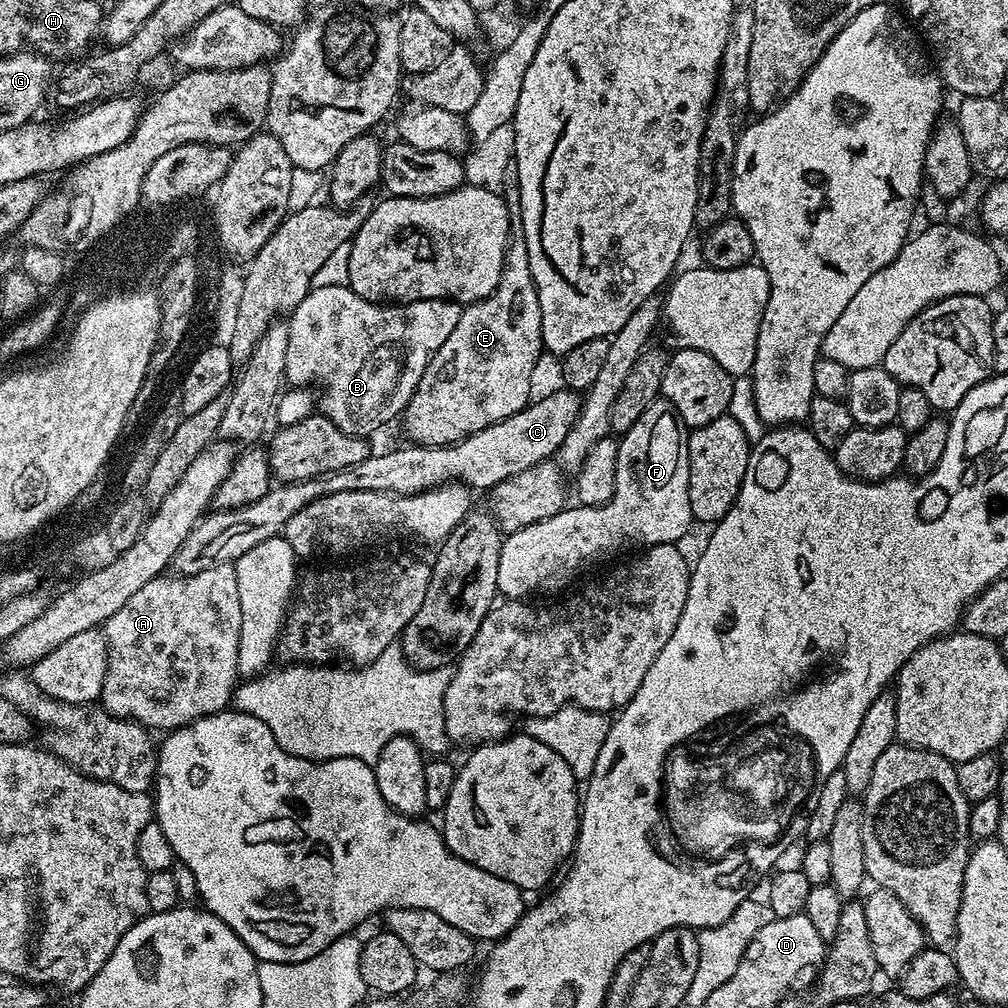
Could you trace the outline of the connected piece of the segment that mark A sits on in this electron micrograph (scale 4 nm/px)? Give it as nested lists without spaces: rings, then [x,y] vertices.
[[[235,563],[215,564],[210,566],[210,570],[198,570],[198,574],[189,576],[175,574],[155,576],[153,580],[146,582],[146,586],[142,586],[142,590],[137,590],[129,598],[126,606],[122,606],[122,610],[118,610],[118,614],[111,616],[102,625],[103,634],[108,639],[108,669],[106,678],[102,682],[99,703],[111,716],[120,716],[124,720],[136,720],[149,730],[181,728],[183,724],[193,724],[203,716],[225,711],[233,703],[234,689],[238,683],[238,638],[241,630],[242,606],[238,602],[238,578],[236,577]]]

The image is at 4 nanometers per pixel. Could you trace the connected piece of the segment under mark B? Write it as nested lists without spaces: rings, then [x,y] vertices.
[[[347,286],[313,287],[302,299],[301,304],[290,312],[290,318],[292,318],[292,320],[289,319],[287,321],[288,345],[286,346],[286,370],[284,371],[284,379],[292,386],[313,386],[312,384],[320,384],[318,408],[323,416],[330,422],[334,422],[334,426],[338,426],[338,430],[342,430],[348,436],[358,436],[361,438],[371,437],[371,432],[378,431],[383,424],[390,423],[395,416],[397,419],[397,417],[403,413],[405,406],[410,402],[410,398],[418,386],[418,382],[422,382],[422,374],[426,374],[426,366],[430,362],[430,358],[434,358],[434,354],[442,346],[442,342],[446,342],[446,338],[450,338],[450,334],[454,331],[454,326],[458,326],[458,318],[460,317],[461,311],[461,305],[457,304],[455,300],[377,302],[362,298],[353,288]]]

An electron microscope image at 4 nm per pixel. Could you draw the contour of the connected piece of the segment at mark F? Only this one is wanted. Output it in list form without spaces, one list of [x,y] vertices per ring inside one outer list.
[[[663,398],[650,402],[646,414],[618,441],[617,484],[608,501],[592,507],[565,506],[554,518],[505,535],[496,587],[501,597],[522,600],[543,597],[543,592],[560,592],[584,564],[616,556],[627,548],[676,544],[691,530],[688,442],[671,402]]]

